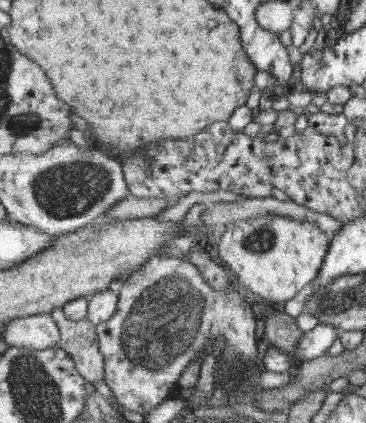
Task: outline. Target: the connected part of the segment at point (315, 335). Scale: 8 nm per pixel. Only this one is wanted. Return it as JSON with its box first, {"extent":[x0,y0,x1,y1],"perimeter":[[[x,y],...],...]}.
{"extent":[291,323,342,366],"perimeter":[[[319,323],[319,325],[308,332],[298,341],[297,350],[291,353],[297,366],[307,359],[315,359],[325,355],[329,347],[335,343],[335,339],[340,338],[342,330],[339,327],[333,327],[329,323]]]}

